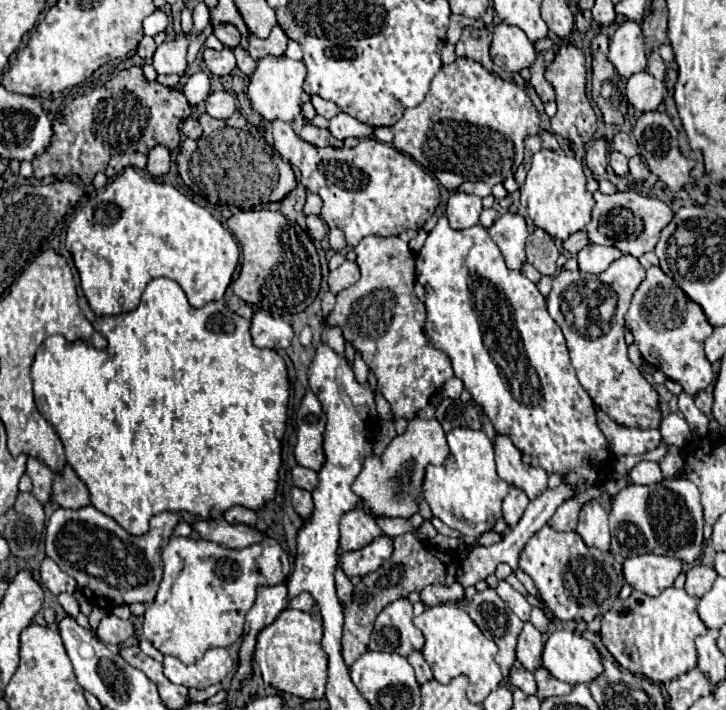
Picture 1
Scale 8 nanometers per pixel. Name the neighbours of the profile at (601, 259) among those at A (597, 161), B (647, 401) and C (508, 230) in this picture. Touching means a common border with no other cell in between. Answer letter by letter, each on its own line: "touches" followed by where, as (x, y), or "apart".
A: apart
B: touches (604, 270)
C: apart

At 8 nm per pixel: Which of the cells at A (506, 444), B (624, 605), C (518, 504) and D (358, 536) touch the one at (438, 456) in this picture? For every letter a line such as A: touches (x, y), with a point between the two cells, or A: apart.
A: apart
B: apart
C: apart
D: touches (370, 510)

